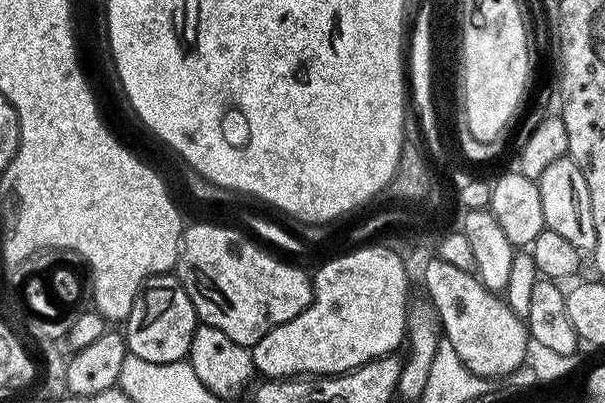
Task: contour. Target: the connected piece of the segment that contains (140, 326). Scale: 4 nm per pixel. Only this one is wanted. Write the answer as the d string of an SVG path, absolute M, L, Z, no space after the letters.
M177 274L154 275L142 287L132 305L132 313L124 320L126 350L143 361L181 363L189 356L192 337L200 326L192 297L178 280Z

